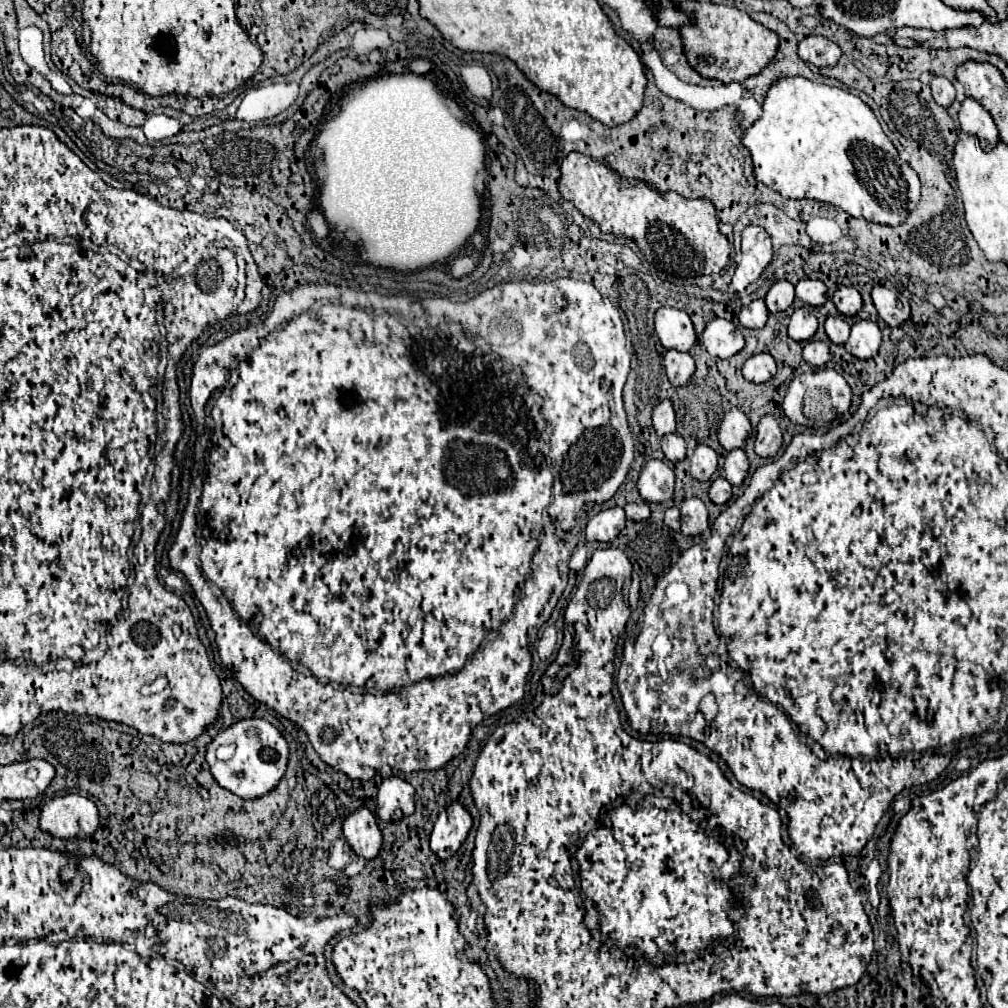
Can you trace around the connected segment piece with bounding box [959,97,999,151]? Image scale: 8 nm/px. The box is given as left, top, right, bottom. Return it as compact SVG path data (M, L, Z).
M967 97L961 103L959 121L961 121L961 131L965 131L969 135L975 135L981 141L981 147L985 151L991 151L999 143L997 125L993 123L991 115L975 99Z

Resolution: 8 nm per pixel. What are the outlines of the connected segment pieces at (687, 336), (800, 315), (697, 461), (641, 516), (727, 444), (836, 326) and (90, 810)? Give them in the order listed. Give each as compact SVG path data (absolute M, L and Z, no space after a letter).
M661 307L655 313L655 331L665 349L689 351L695 343L695 329L685 311Z
M809 307L795 309L789 321L789 337L793 341L809 341L817 331L817 317Z
M697 445L689 471L697 481L709 481L717 471L717 453L707 445Z
M627 503L625 515L631 521L645 521L649 519L649 505L647 503Z
M731 409L719 425L719 443L723 449L745 449L745 439L751 433L751 423L741 409Z
M827 317L825 333L833 343L845 345L849 339L849 323L843 317Z
M65 795L49 801L41 809L39 825L59 839L89 837L99 827L97 805L81 795Z

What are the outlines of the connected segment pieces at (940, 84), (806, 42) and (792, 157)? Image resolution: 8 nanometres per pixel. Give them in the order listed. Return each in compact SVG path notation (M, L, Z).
M935 75L933 77L933 81L931 81L931 89L933 89L933 97L935 97L935 101L941 105L941 107L951 107L951 103L955 101L955 97L957 97L957 89L955 89L955 85L949 81L949 79L945 79L945 77L939 77L939 75Z
M813 35L799 41L799 57L815 67L831 67L837 65L841 57L841 49L837 43L829 41L827 37Z
M789 77L789 79L781 79L781 81L771 85L771 89L769 89L769 93L765 97L765 103L763 103L763 115L761 115L759 121L755 121L745 131L743 145L751 151L751 157L753 157L753 163L755 163L755 177L757 177L757 181L765 183L767 187L771 187L773 191L781 193L787 199L817 199L817 201L823 201L823 203L835 205L837 209L841 209L843 213L847 213L847 215L851 215L855 219L865 219L869 223L891 225L891 227L897 227L897 225L905 223L905 219L917 207L917 203L921 199L921 183L919 183L917 173L907 163L903 163L899 159L899 153L897 153L895 145L883 133L883 129L881 129L875 113L871 111L871 107L865 105L857 95L853 95L849 91L843 91L843 89L837 89L837 87L829 87L829 85L819 85L819 83L813 83L813 81L805 79L805 77Z

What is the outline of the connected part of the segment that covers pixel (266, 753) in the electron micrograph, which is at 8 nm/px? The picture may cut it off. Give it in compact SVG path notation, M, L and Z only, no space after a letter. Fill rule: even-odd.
M241 719L229 729L221 731L207 747L207 763L217 783L243 799L257 799L273 791L287 771L287 761L289 743L267 719ZM219 747L233 747L233 755L229 759L219 759ZM239 773L243 773L243 777L239 777Z

